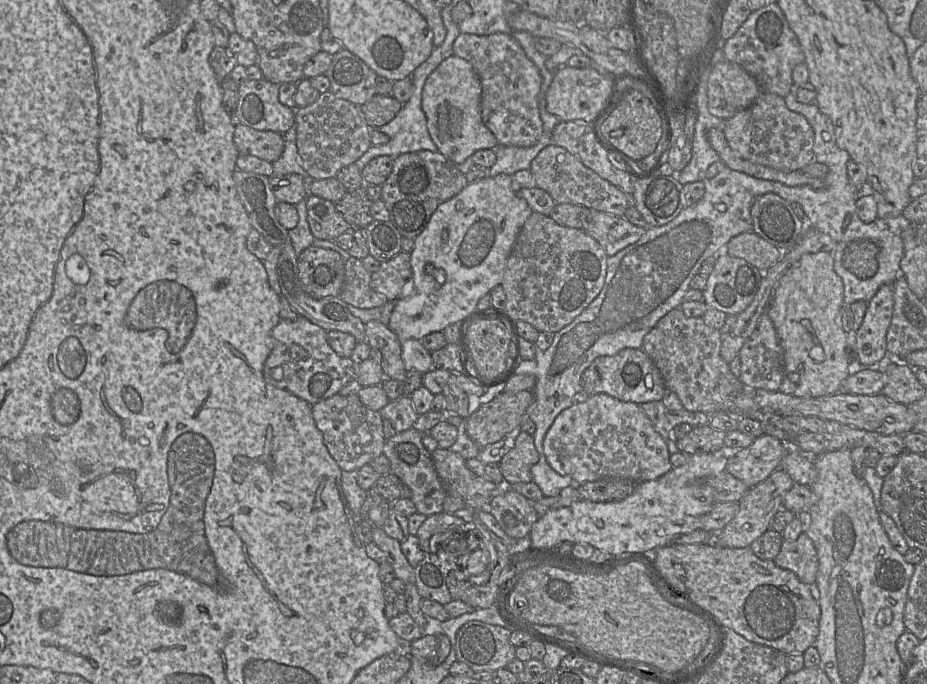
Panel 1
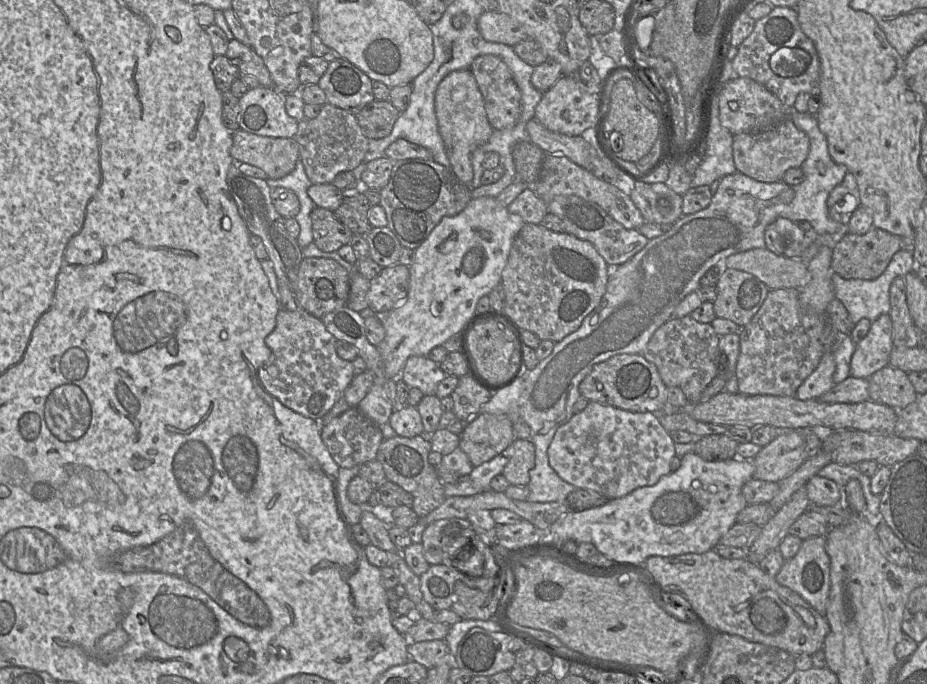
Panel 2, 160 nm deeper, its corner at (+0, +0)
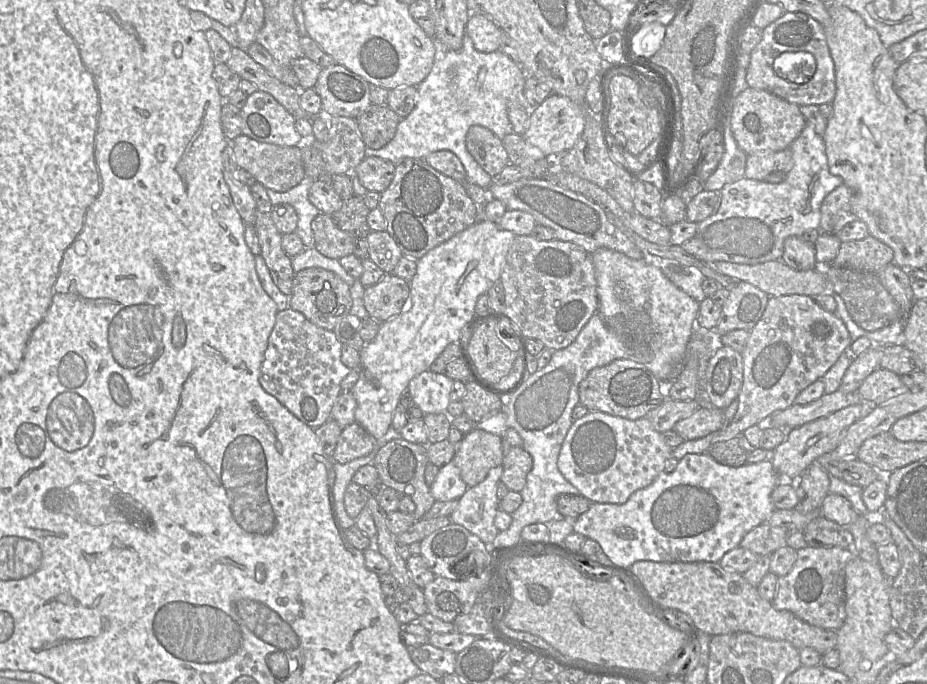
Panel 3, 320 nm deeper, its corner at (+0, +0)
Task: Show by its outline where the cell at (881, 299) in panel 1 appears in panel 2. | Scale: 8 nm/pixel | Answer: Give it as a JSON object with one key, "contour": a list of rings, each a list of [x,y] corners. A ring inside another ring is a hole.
{"contour":[[[882,314],[871,322],[867,335],[855,345],[850,376],[869,379],[876,371],[889,365],[893,349],[892,320],[889,314]]]}

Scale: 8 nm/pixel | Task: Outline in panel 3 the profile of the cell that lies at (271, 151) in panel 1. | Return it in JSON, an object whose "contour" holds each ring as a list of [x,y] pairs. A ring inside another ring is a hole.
{"contour":[[[243,134],[230,142],[237,166],[249,172],[266,189],[286,192],[297,186],[306,177],[299,146],[285,147],[262,143]]]}

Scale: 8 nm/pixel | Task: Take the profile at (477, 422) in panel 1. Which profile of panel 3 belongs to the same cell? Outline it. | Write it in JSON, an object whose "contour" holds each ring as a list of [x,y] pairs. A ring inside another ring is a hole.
{"contour":[[[474,428],[456,445],[454,464],[468,487],[482,482],[489,471],[503,463],[501,436]]]}

